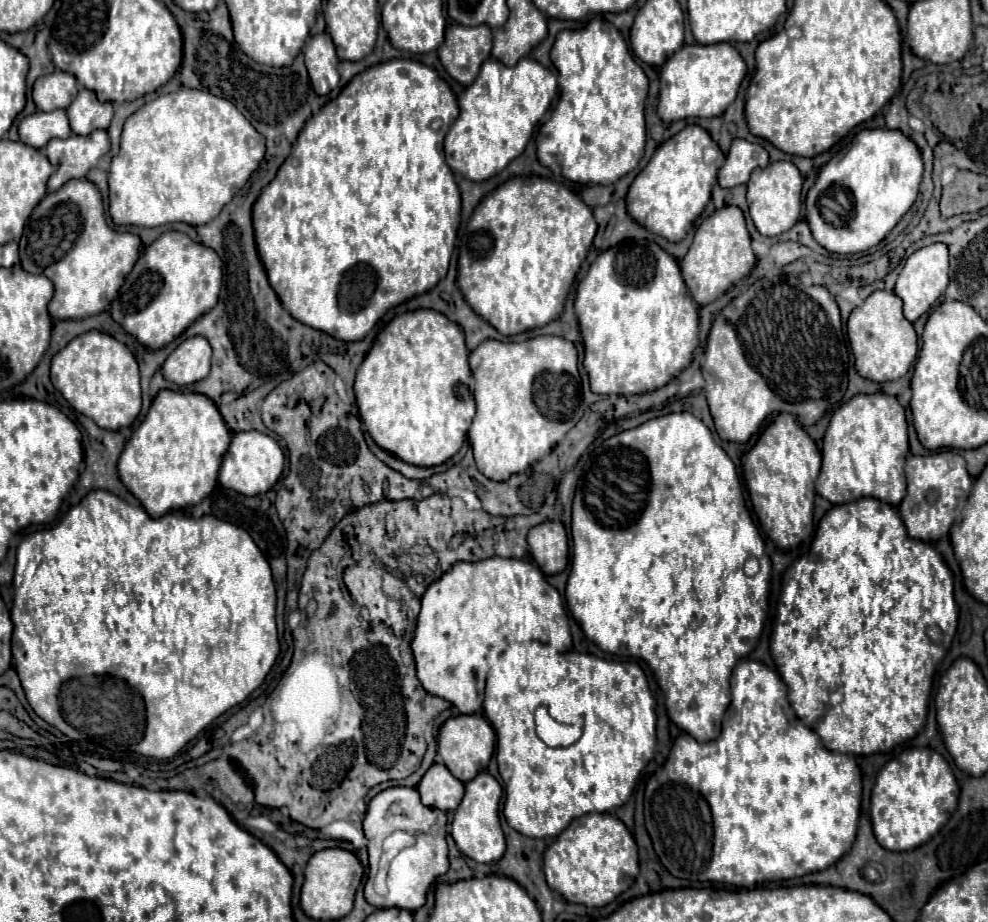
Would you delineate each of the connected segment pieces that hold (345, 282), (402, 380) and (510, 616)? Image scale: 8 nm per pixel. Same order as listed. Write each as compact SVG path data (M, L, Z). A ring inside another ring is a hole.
M391 59L355 75L333 101L323 105L321 113L307 119L305 129L301 129L291 155L279 167L275 179L267 187L263 187L261 195L257 197L253 205L253 229L255 229L255 243L257 243L259 257L269 275L269 283L273 291L277 293L283 307L297 321L313 329L325 331L331 337L341 339L341 341L359 341L387 313L387 309L401 305L403 301L433 289L447 275L447 267L449 267L449 259L455 247L455 237L457 237L457 227L459 227L461 195L459 195L459 187L455 183L453 171L449 169L449 165L445 165L443 139L445 139L447 129L457 119L457 115L459 115L457 99L451 87L439 77L439 73L433 67L413 61L413 59ZM435 117L443 121L443 125L437 131L431 129L429 125Z
M433 309L407 311L377 335L357 369L359 417L373 441L417 467L433 467L453 457L475 415L475 379L467 363L463 329Z
M489 557L475 563L455 563L447 573L433 581L423 599L421 611L417 617L417 629L411 643L417 677L427 693L451 701L459 713L475 713L483 705L485 675L491 663L511 645L525 641L541 641L553 645L557 651L571 649L569 619L563 609L563 601L555 587L545 581L545 575L529 559L507 559L507 557Z

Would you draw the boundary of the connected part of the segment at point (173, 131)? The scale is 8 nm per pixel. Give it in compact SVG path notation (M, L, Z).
M179 89L145 103L123 127L121 151L109 169L109 213L117 225L159 227L183 221L205 225L215 219L225 203L247 183L265 155L265 139L237 111L233 103L199 89Z

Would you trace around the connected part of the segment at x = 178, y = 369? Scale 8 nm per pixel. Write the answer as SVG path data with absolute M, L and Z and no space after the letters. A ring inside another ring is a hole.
M189 337L177 345L177 349L165 359L161 371L167 381L177 385L189 385L207 377L211 369L211 349L205 337Z

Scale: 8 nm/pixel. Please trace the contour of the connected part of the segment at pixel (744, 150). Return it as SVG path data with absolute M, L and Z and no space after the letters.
M733 139L731 149L723 167L719 169L717 181L721 187L737 187L749 181L749 175L755 167L767 167L769 155L759 143L747 139Z

